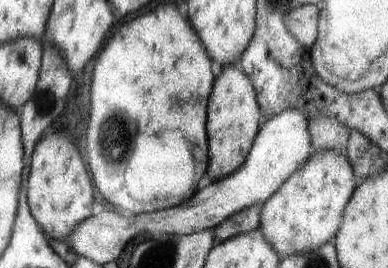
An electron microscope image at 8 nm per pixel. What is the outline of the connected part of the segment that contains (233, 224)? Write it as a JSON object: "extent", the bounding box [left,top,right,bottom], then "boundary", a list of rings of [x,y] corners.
{"extent":[215,204,262,242],"boundary":[[[253,204],[249,208],[243,208],[239,212],[235,212],[233,216],[229,216],[227,220],[223,220],[216,229],[215,242],[225,242],[237,234],[245,234],[245,232],[251,232],[259,227],[261,222],[261,208],[262,204]]]}

